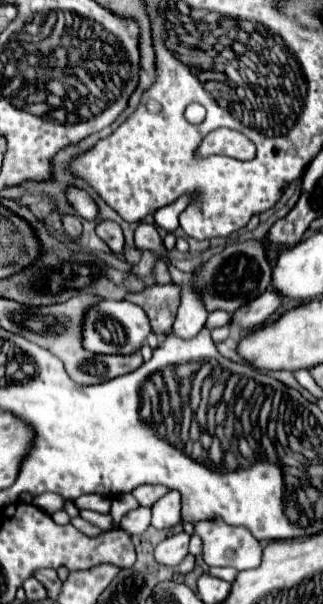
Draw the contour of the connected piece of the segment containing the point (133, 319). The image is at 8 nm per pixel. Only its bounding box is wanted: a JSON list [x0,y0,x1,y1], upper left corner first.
[83,300,151,354]

